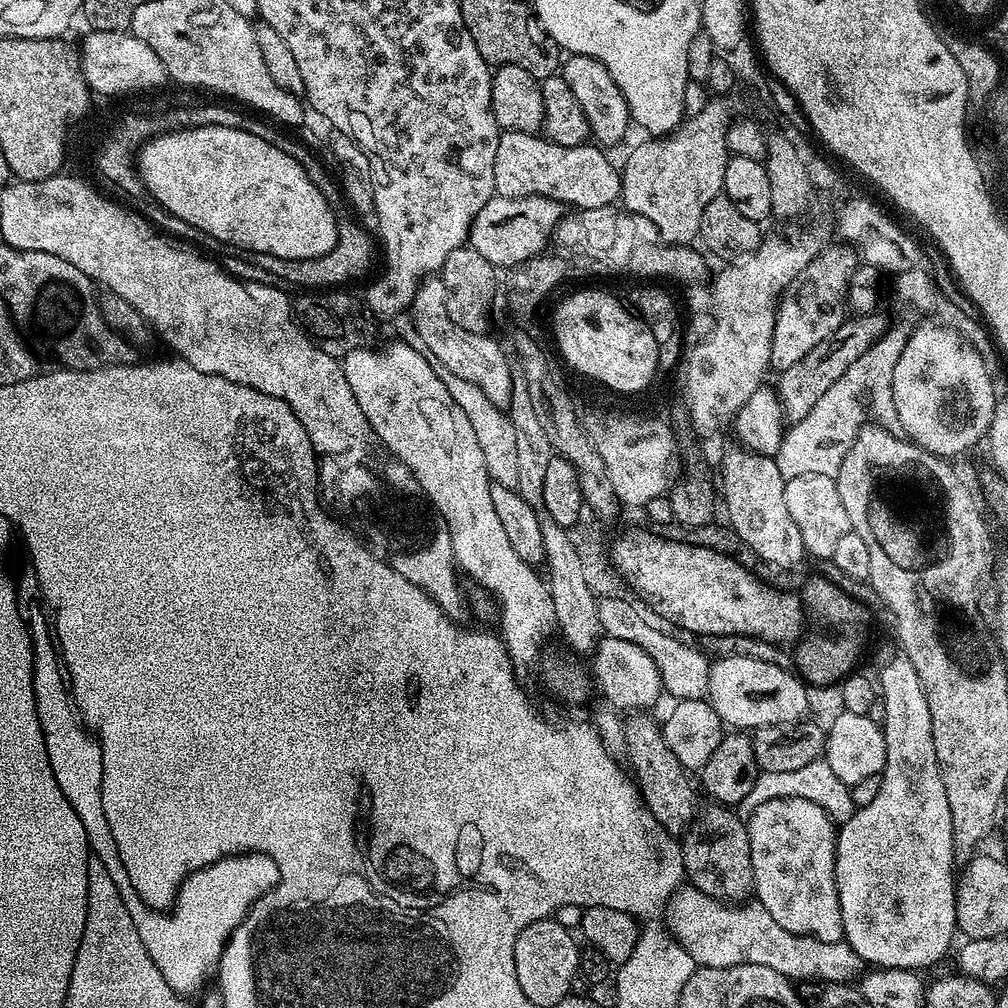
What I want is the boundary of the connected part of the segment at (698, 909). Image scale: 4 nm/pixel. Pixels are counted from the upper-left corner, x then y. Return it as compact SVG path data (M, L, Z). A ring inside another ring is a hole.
M680 886L669 897L662 920L670 935L702 968L757 964L770 966L793 982L820 980L829 984L855 981L862 972L860 956L847 942L831 944L786 930L759 902L725 902L702 894L698 888Z

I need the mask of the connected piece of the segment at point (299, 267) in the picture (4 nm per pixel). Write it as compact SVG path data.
M288 136L279 137L278 143L282 150L286 150L286 154L290 154L290 158L294 158L300 163L302 170L306 170L306 174L310 174L310 182L314 182L314 186L318 186L318 190L322 190L322 194L336 219L336 241L334 242L334 250L330 250L330 254L322 254L318 258L283 260L277 256L261 255L259 257L260 264L270 275L280 276L285 281L289 280L291 276L300 276L300 281L295 285L300 290L332 290L337 286L348 286L351 280L366 275L372 268L372 236L360 225L363 223L353 212L348 199L344 197L344 189L338 183L337 177L335 180L328 173L327 166L318 157L308 153L306 145L299 144L298 141L291 140Z

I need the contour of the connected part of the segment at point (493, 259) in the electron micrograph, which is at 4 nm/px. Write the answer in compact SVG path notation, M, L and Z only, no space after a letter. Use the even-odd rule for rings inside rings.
M494 195L475 215L469 228L469 247L476 249L496 268L511 268L530 257L541 255L552 238L550 208L552 201L545 196Z

